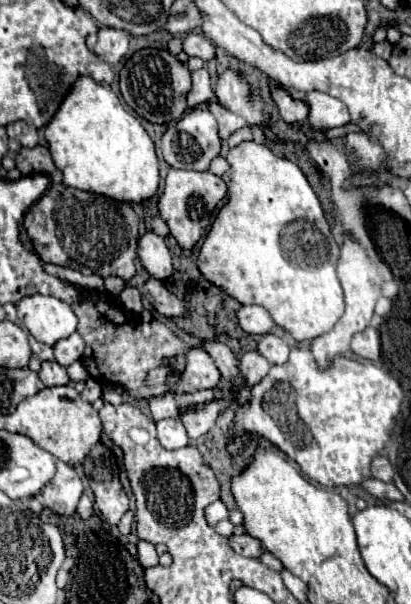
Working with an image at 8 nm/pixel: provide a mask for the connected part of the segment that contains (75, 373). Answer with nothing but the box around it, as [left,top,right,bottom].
[67,362,89,382]

